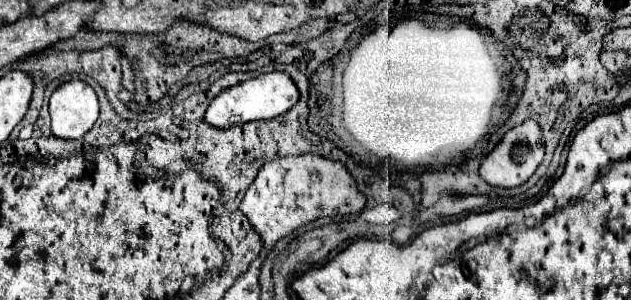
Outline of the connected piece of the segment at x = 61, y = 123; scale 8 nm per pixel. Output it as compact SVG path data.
M69 81L57 87L49 99L51 129L55 137L79 139L99 117L97 95L83 81Z

